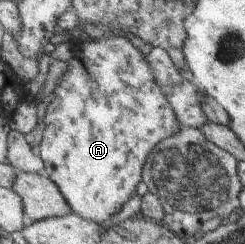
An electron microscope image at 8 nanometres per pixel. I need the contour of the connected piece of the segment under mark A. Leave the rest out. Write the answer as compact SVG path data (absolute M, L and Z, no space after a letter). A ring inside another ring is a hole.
M108 32L105 38L93 39L91 37L85 40L85 42L77 42L74 40L72 43L73 57L66 62L67 70L65 70L61 78L58 78L56 88L43 108L45 114L43 118L45 128L43 130L41 143L39 144L40 156L44 162L45 173L60 187L61 192L63 192L65 196L65 200L67 200L69 206L73 208L73 213L79 214L79 216L85 218L85 220L93 220L95 222L108 224L111 216L117 214L117 212L123 208L123 204L129 202L131 197L135 195L137 184L143 180L145 164L149 162L149 156L153 154L153 150L157 148L160 142L175 136L175 134L179 134L179 131L183 128L181 127L181 122L177 120L177 114L173 112L173 106L171 106L169 98L161 92L159 84L155 81L151 66L149 66L149 62L145 60L147 54L143 55L138 47L133 46L133 44L129 42L126 36L118 35L115 32Z

